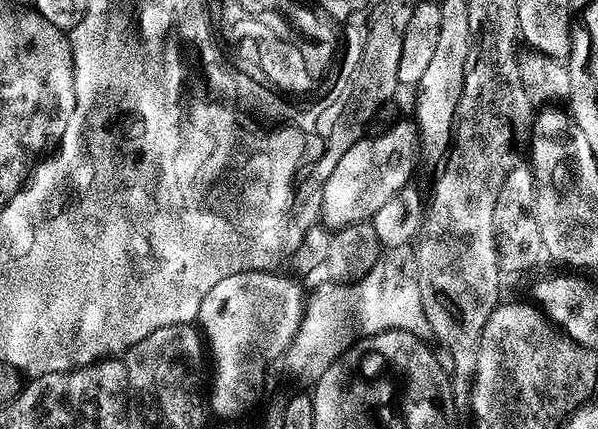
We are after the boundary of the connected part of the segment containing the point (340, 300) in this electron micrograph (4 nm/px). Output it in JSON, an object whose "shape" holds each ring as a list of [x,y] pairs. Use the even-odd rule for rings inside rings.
{"shape":[[[408,244],[384,250],[369,275],[359,281],[322,284],[304,298],[299,325],[279,359],[279,365],[291,377],[322,380],[325,371],[356,341],[391,329],[407,332],[422,341],[432,338],[432,327],[421,304],[415,253]]]}

